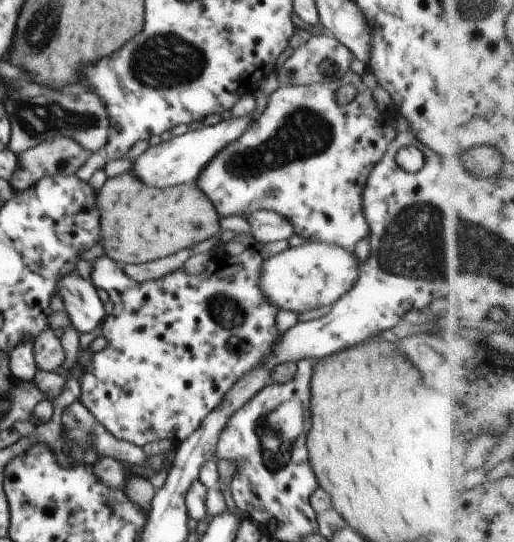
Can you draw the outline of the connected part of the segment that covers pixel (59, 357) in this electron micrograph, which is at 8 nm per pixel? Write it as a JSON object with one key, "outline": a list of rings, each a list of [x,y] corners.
{"outline":[[[45,328],[34,339],[34,355],[38,369],[56,373],[57,369],[65,361],[65,351],[61,346],[61,340],[53,332],[53,328]]]}

